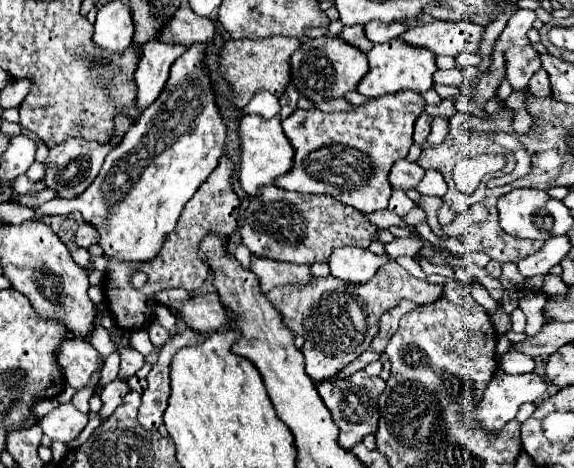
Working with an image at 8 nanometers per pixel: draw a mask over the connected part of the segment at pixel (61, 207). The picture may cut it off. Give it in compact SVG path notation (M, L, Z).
M195 43L171 65L171 73L161 95L151 107L141 113L141 117L123 137L123 143L107 155L101 173L79 197L73 197L71 201L53 199L41 205L39 211L43 215L69 215L73 211L79 211L87 223L99 229L99 243L105 249L105 255L111 255L119 261L153 259L159 253L165 237L175 229L185 203L193 197L193 193L201 187L209 173L213 173L219 157L223 155L227 125L223 121L221 107L217 105L213 79L207 69L207 47L207 43Z

